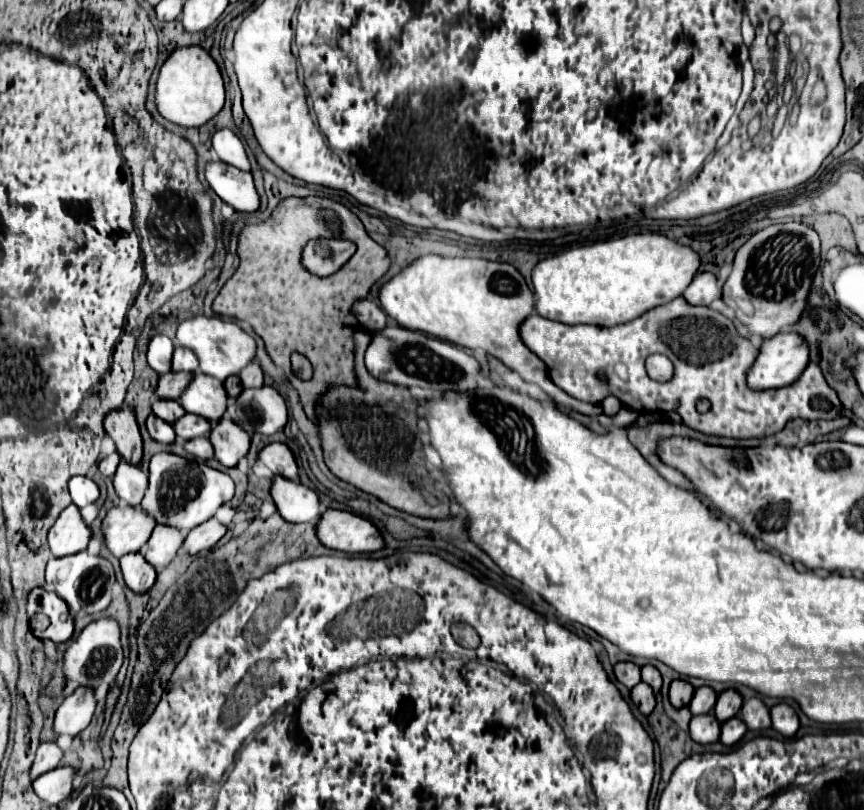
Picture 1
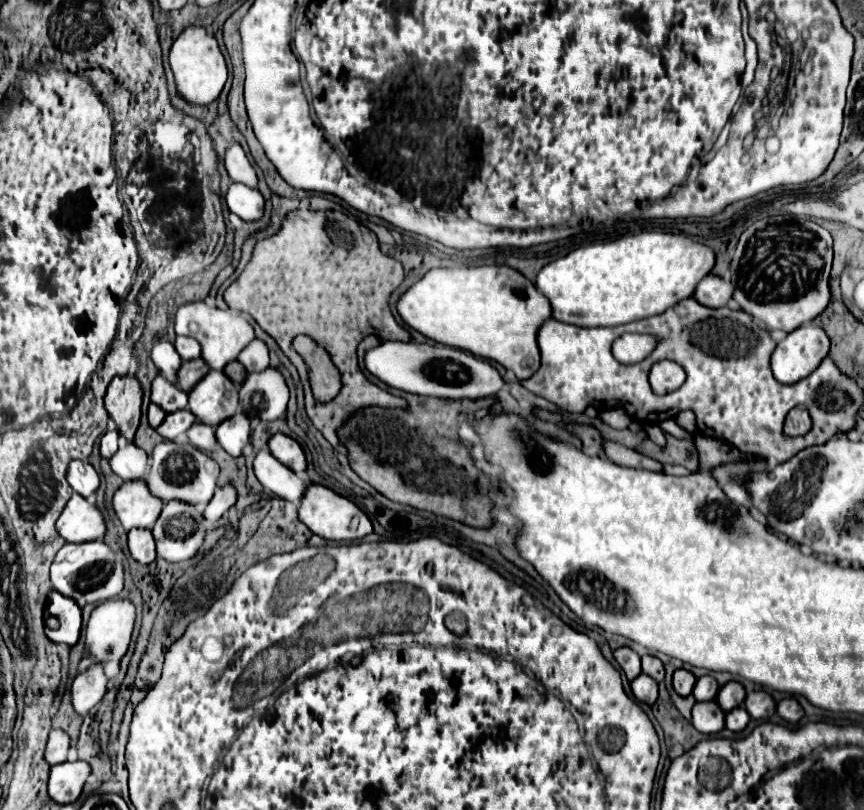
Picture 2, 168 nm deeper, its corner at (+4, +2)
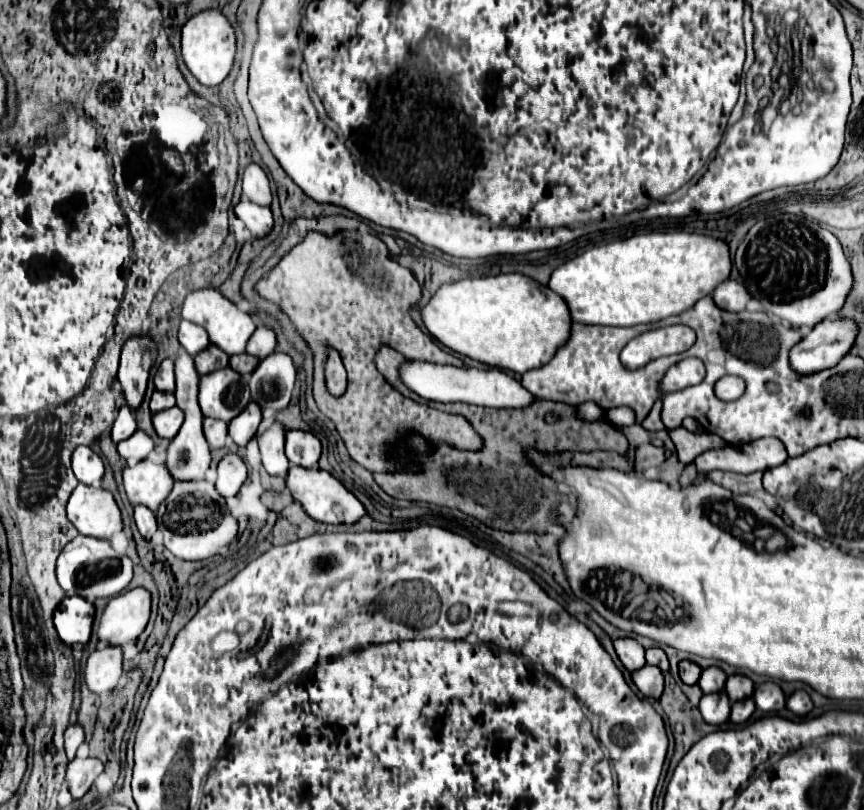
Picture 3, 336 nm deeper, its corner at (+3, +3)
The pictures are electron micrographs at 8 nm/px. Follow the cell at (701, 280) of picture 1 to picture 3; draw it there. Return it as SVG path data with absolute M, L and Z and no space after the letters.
M723 280L711 294L713 302L721 308L721 310L729 310L729 312L743 312L745 304L749 302L749 292L745 290L745 286L741 286L735 280Z

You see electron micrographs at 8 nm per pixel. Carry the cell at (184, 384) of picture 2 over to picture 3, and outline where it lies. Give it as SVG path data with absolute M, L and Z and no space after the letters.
M213 344L195 356L195 368L197 368L199 376L221 370L225 366L229 366L229 356L223 350L217 350L217 346L213 346Z

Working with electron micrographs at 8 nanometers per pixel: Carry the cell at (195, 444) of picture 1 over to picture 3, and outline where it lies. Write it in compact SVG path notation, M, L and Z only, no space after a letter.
M205 418L203 420L203 434L205 434L211 448L223 448L225 438L227 438L227 424L221 420Z

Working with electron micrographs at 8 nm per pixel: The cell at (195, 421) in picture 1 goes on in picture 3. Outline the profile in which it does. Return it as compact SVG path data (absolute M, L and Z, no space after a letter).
M173 406L169 410L163 410L161 414L153 414L153 426L155 432L161 438L173 438L183 424L183 410L179 406Z

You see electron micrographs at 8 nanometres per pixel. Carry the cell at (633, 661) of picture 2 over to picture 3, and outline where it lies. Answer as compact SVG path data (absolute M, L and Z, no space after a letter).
M621 638L621 640L615 640L613 644L615 644L615 652L617 652L621 664L629 672L635 672L635 670L645 666L645 650L643 650L643 646L637 640Z

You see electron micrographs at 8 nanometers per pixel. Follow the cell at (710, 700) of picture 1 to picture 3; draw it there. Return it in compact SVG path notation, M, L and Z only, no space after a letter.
M711 666L711 668L703 670L703 674L701 674L697 684L703 690L703 694L713 694L713 692L721 692L725 688L725 680L727 680L725 672L721 668Z

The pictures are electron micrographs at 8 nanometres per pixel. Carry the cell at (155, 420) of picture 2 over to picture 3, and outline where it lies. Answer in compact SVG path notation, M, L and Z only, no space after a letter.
M153 392L151 396L151 412L157 414L157 412L163 412L167 408L175 406L175 396L173 394L161 394L161 392Z

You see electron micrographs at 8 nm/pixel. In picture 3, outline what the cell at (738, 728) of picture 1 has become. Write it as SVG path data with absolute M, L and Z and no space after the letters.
M747 698L745 702L737 702L737 704L733 704L733 708L731 708L731 722L743 724L743 722L749 720L749 716L751 716L753 712L755 712L755 706L753 706L751 698Z

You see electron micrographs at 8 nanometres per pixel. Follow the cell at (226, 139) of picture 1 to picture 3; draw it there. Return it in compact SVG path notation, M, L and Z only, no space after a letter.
M247 164L243 172L243 196L249 198L251 202L257 202L261 206L271 204L271 188L269 188L269 178L257 164Z

